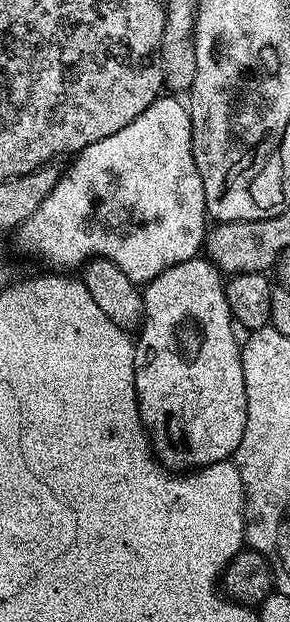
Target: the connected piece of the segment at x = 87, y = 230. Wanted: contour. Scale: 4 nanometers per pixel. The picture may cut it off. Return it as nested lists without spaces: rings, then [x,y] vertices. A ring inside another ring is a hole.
[[[160,97],[156,101],[152,101],[152,105],[148,105],[148,109],[144,109],[144,113],[140,113],[132,122],[124,125],[124,129],[112,133],[112,137],[104,137],[100,141],[88,145],[83,151],[77,152],[69,160],[69,163],[71,162],[70,168],[67,171],[63,170],[59,174],[58,183],[52,189],[52,193],[48,193],[48,197],[44,197],[44,201],[40,201],[39,208],[17,228],[16,236],[18,235],[19,245],[28,254],[39,255],[50,266],[47,267],[50,269],[74,269],[70,267],[76,267],[78,269],[95,256],[106,258],[108,261],[112,261],[118,265],[128,275],[131,281],[137,285],[151,283],[160,273],[172,269],[172,265],[180,265],[189,259],[199,258],[206,241],[206,232],[208,230],[208,216],[206,214],[206,202],[204,201],[204,185],[200,181],[200,173],[196,169],[196,161],[192,153],[190,113],[187,104],[183,100],[181,103],[178,99],[181,98]]]

